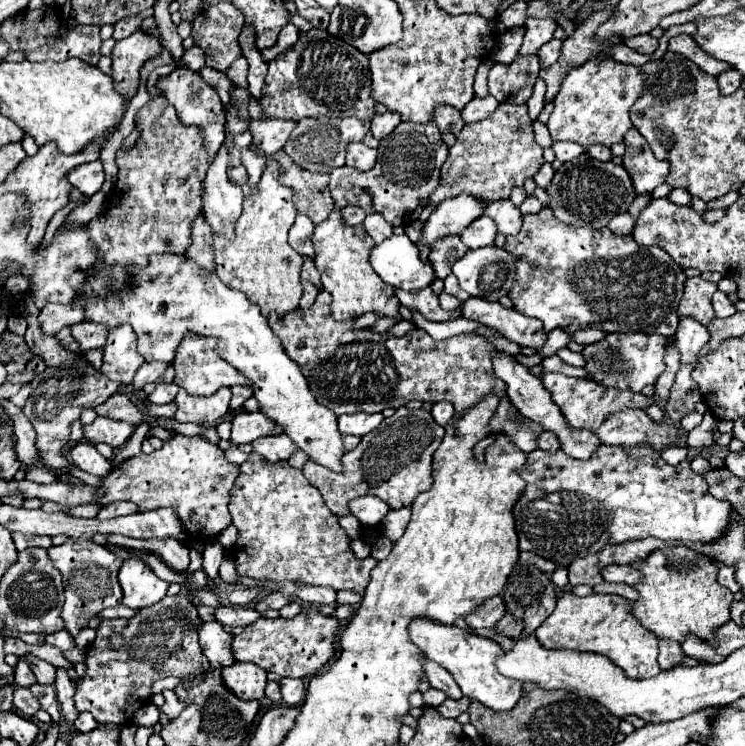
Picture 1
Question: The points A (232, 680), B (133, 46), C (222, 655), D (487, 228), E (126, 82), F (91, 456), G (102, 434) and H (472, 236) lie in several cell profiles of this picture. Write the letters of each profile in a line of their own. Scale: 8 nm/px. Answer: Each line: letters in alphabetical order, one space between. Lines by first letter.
A
B E
C
D H
F
G

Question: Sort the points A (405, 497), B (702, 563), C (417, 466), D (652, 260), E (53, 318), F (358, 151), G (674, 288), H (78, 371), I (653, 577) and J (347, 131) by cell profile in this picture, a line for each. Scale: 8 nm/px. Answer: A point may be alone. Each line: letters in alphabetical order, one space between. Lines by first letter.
A C
B I
D G
E
F
H
J

